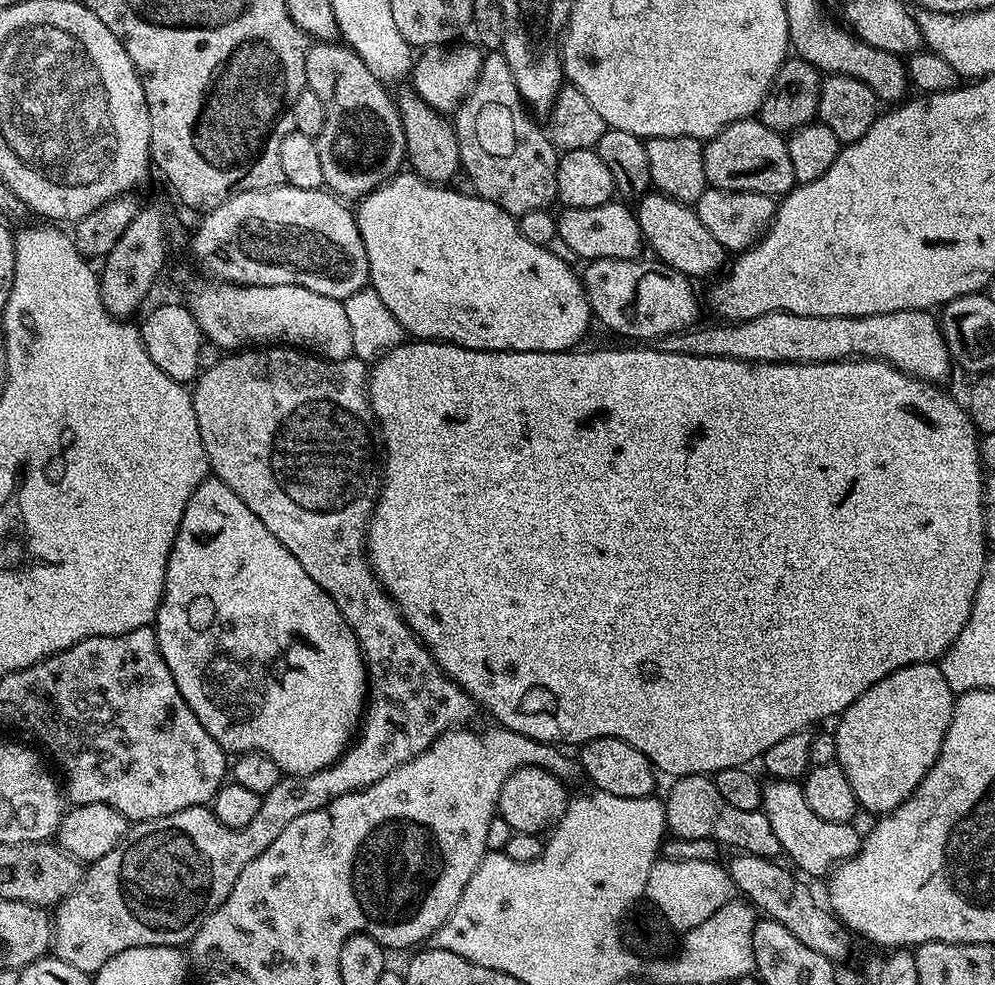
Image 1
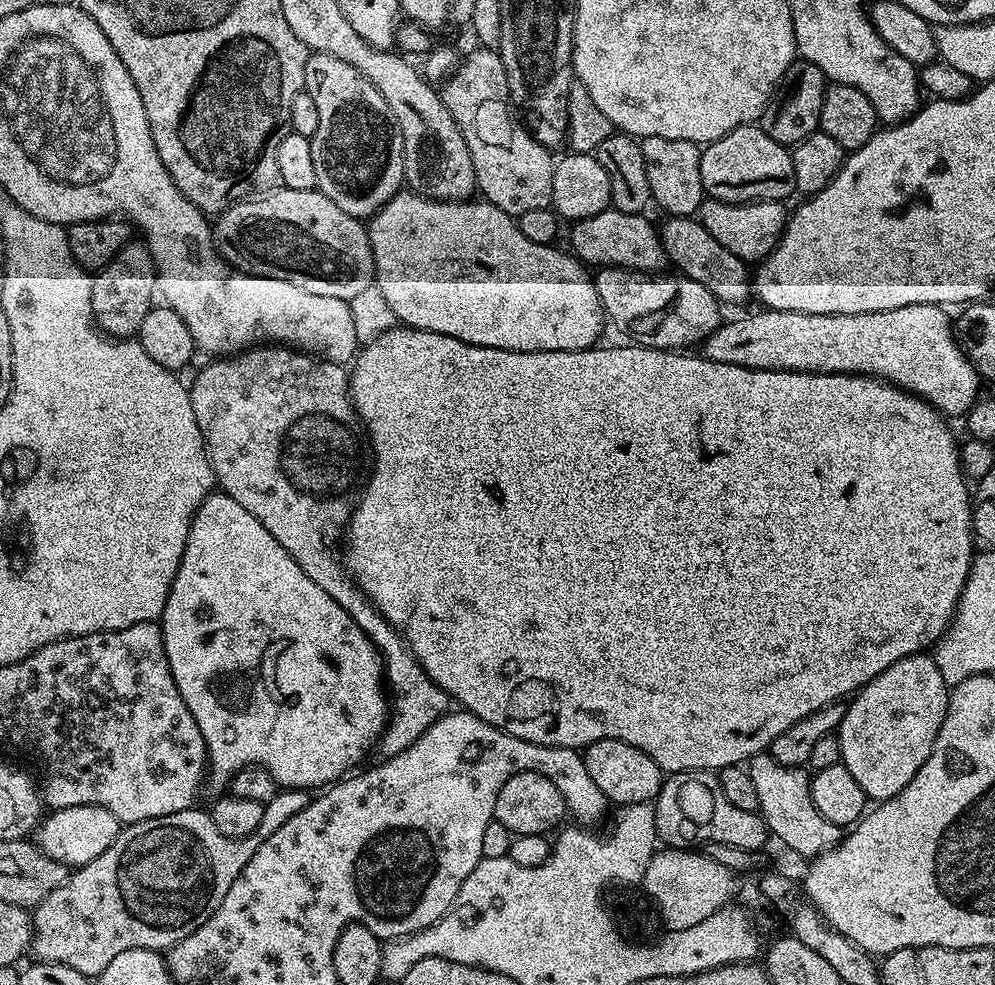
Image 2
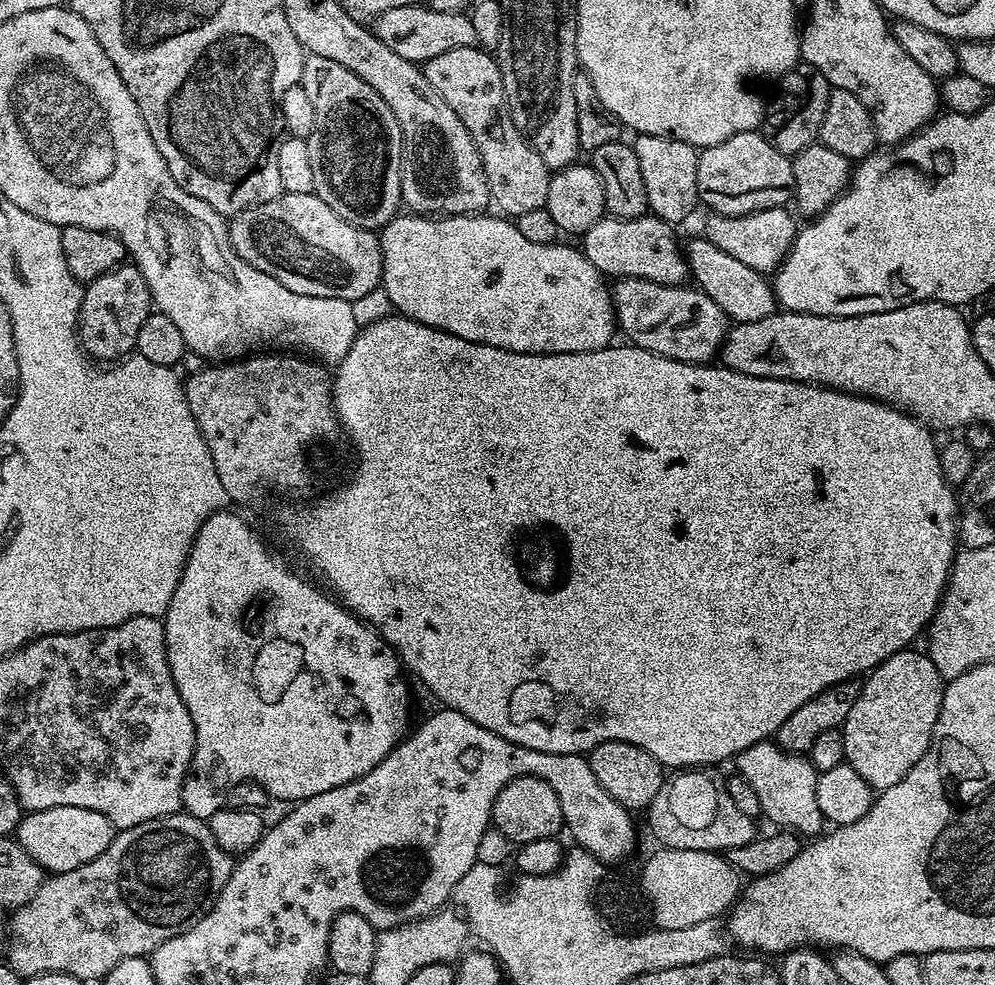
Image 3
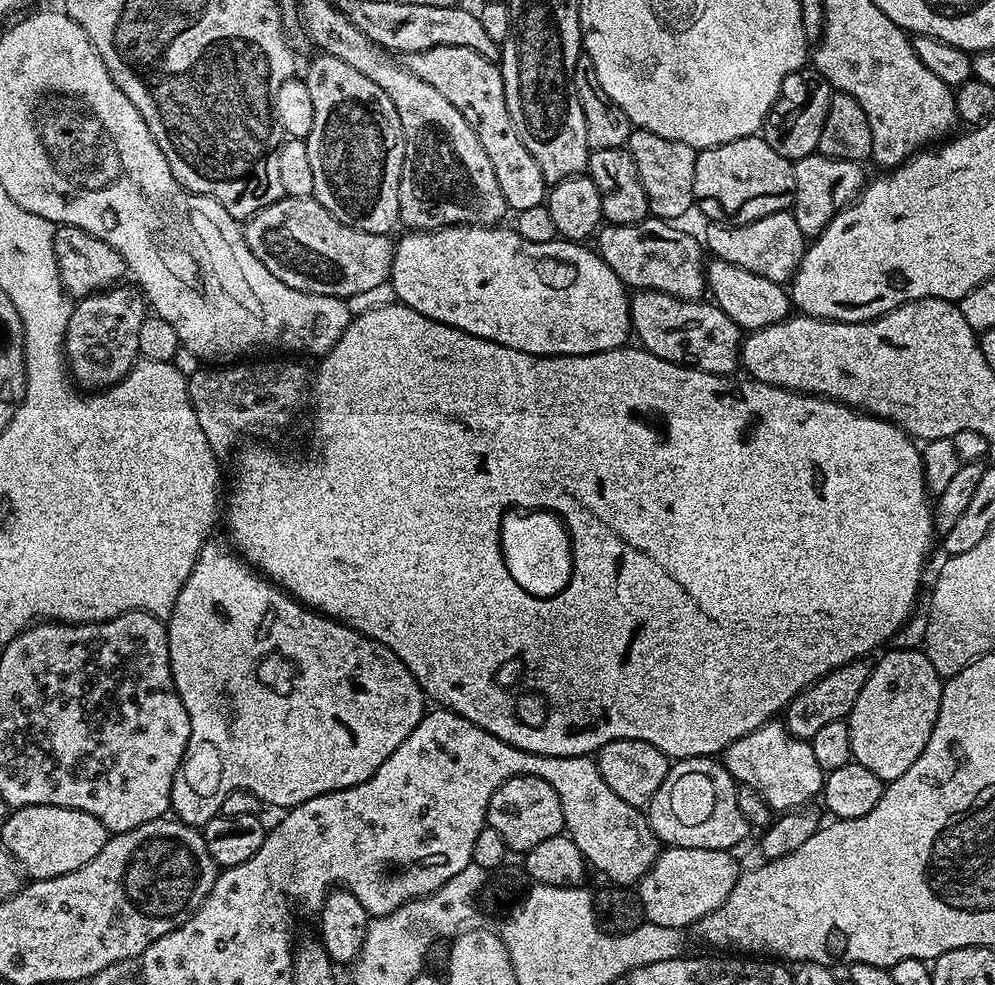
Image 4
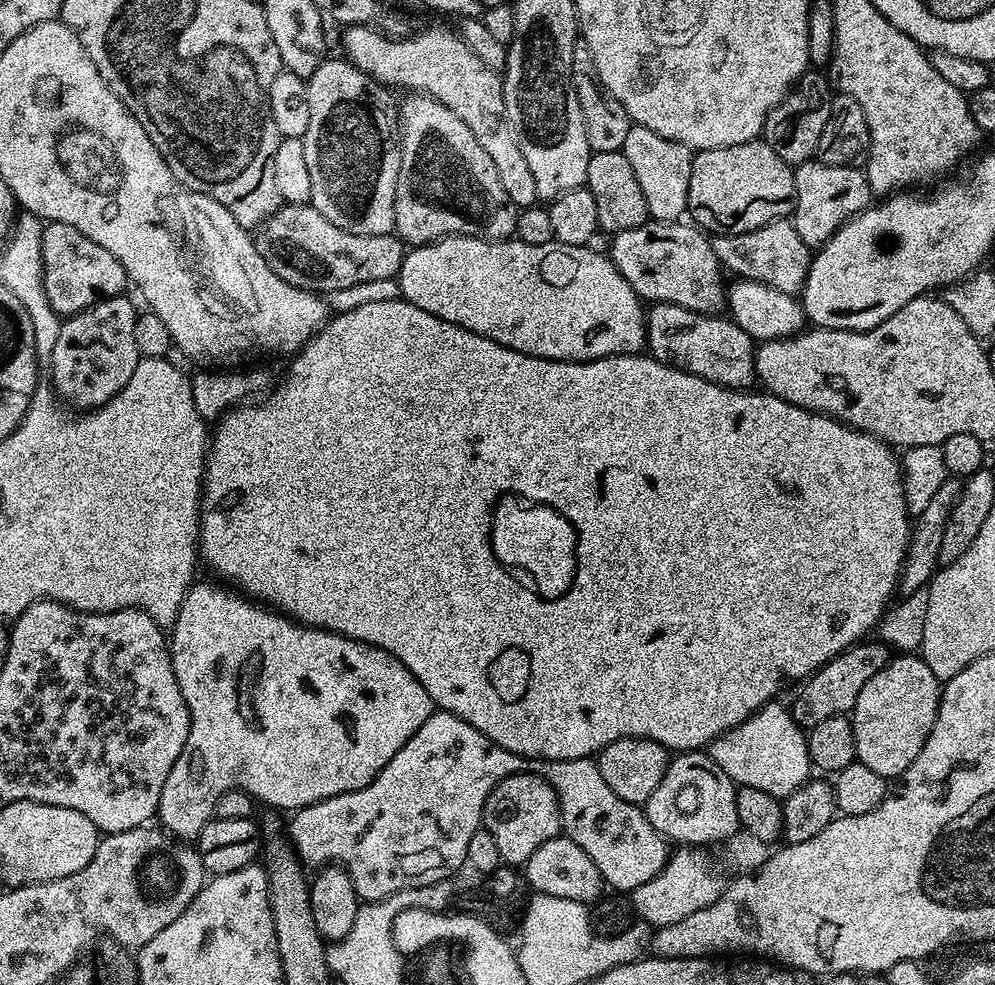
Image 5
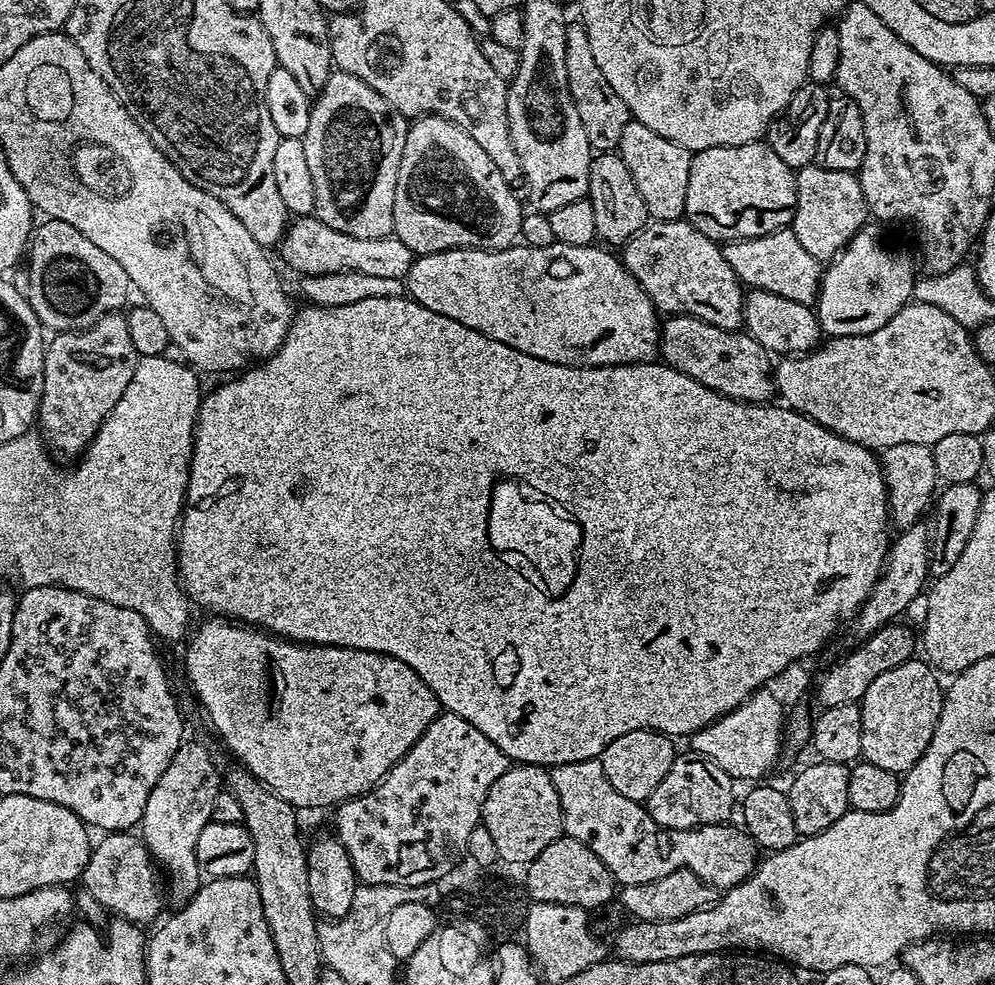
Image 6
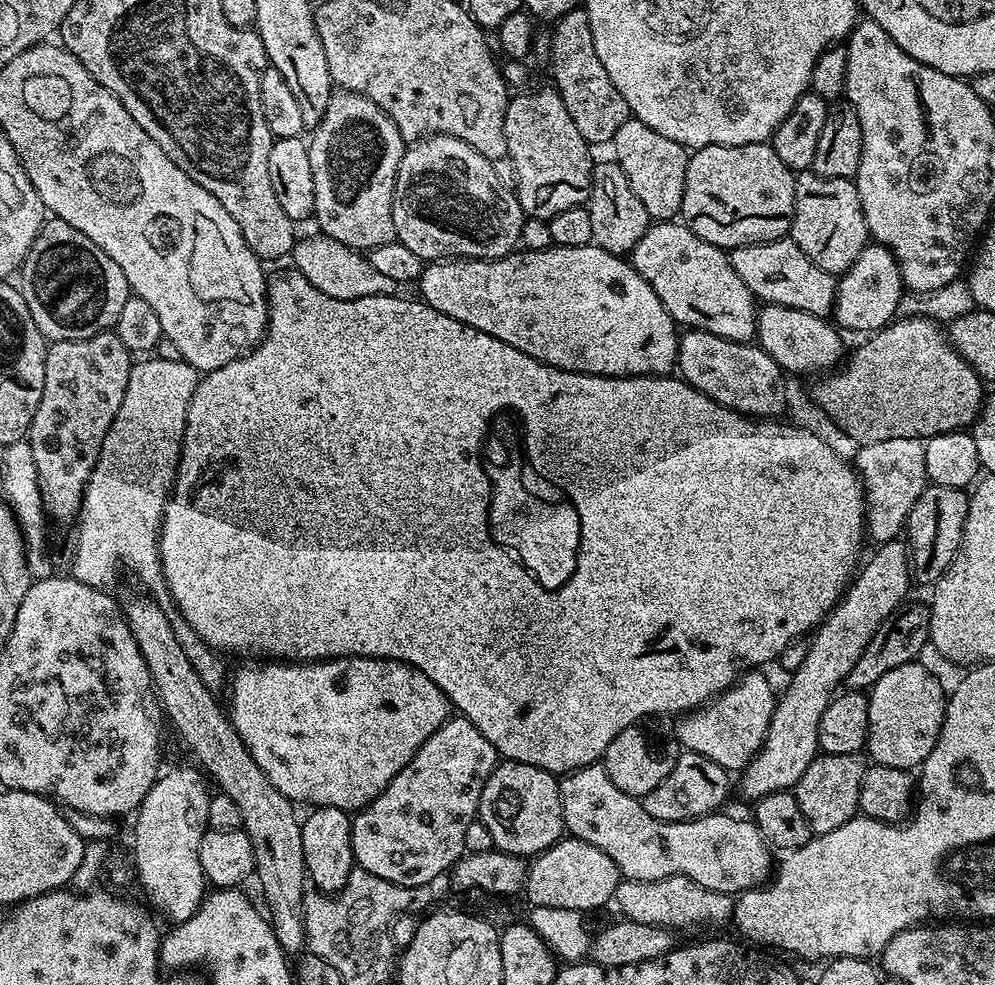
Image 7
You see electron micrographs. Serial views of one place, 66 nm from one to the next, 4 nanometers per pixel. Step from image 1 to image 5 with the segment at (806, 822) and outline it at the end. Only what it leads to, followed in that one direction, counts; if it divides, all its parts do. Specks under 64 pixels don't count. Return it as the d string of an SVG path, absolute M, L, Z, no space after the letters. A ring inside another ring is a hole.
M780 703L764 704L746 722L713 740L706 751L733 784L786 798L808 781L814 769L805 729L796 723L789 705Z

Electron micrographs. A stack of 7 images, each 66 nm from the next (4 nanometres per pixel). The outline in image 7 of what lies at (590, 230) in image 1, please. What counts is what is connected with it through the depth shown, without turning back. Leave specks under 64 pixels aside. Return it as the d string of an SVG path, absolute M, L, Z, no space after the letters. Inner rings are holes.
M683 222L653 223L646 230L646 234L642 234L642 242L634 246L634 250L630 253L630 263L638 270L638 274L642 274L642 278L646 278L646 282L650 282L654 294L658 294L662 306L666 306L666 310L672 315L677 325L687 326L689 329L700 328L704 332L718 334L718 338L726 338L739 344L749 343L755 337L758 311L756 297L748 289L746 282L738 278L734 266L730 266L728 252L698 238L698 234L691 232L687 224Z

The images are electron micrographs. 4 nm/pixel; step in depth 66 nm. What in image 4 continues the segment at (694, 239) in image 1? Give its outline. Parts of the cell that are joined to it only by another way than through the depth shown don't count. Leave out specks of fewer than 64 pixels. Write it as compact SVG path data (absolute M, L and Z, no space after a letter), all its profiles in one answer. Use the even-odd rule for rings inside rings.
M715 258L706 264L708 278L707 291L712 292L711 299L742 330L749 333L759 328L774 326L788 319L794 305L789 289L778 282L770 282L770 278L762 278L762 274L750 274L750 270L742 270L742 266L734 266L734 262L726 262Z

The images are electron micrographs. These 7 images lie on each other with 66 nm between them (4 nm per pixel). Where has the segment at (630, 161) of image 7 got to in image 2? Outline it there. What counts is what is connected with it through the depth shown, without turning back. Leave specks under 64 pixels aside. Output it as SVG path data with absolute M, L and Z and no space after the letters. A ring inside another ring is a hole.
M646 136L640 140L640 149L646 162L646 178L650 182L650 194L655 207L668 212L664 214L669 217L695 217L699 213L700 203L706 199L700 169L701 145L678 138Z

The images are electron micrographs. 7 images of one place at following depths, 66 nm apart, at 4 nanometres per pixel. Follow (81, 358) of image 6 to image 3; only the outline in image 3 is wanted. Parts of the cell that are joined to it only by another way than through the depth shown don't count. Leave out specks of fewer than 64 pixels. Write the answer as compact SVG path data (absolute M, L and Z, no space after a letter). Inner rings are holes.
M117 264L112 271L87 281L78 321L81 348L96 362L119 362L125 359L135 349L138 330L142 330L142 322L146 322L153 308L146 278L142 278L135 264Z

